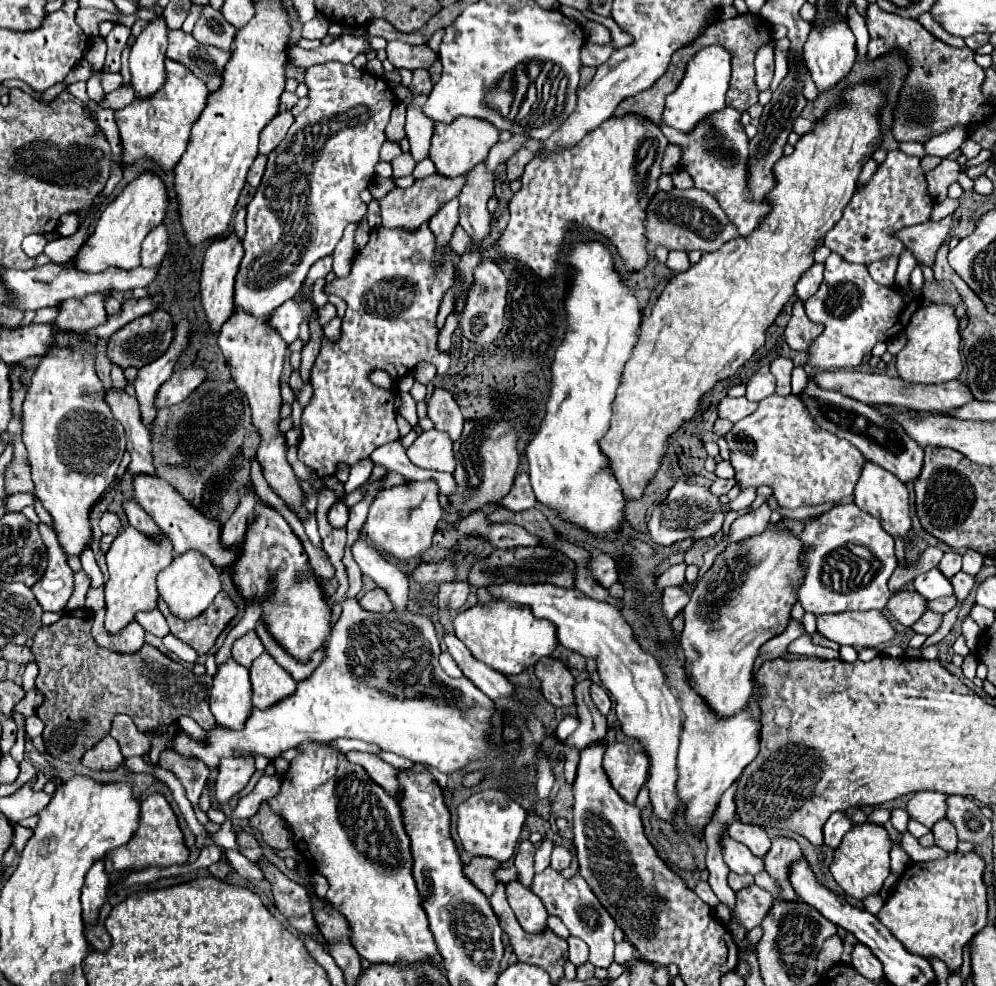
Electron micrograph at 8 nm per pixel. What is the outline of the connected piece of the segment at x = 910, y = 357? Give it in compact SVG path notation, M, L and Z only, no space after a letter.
M952 304L920 306L912 314L904 334L906 346L896 354L896 368L902 380L916 384L942 384L958 378L958 374L962 372L962 358L960 358L958 318L956 308Z

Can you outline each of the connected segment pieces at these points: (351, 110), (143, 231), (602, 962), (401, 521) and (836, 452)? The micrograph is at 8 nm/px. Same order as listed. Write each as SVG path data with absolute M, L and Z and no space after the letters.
M326 62L312 66L306 70L304 84L308 86L310 102L294 120L280 146L268 154L262 184L258 186L252 202L246 206L248 228L242 242L244 258L236 276L234 306L244 308L254 316L266 316L290 300L300 290L310 266L316 260L332 254L342 238L344 228L358 222L366 214L366 204L360 200L360 192L366 190L374 178L378 152L386 140L384 128L396 104L396 94L384 78L358 70L352 64Z
M142 172L134 182L130 182L114 202L104 208L100 214L96 228L92 236L82 244L80 252L74 256L74 268L84 270L84 272L104 272L106 268L122 268L122 270L132 270L140 264L140 244L144 236L156 228L166 214L168 206L168 196L164 182L152 174L152 172Z
M546 868L544 872L534 874L530 890L544 902L550 916L558 916L562 920L562 924L570 930L572 936L576 936L576 938L580 938L588 944L590 962L594 966L608 968L612 964L612 960L614 960L614 938L612 938L612 934L616 930L616 922L604 910L604 906L598 902L598 898L588 888L588 884L584 882L584 878L580 874L576 874L572 878L564 878L560 872Z
M408 480L402 486L392 486L378 492L376 500L370 506L364 532L378 550L386 550L388 554L400 560L408 560L408 558L420 556L430 548L432 536L436 532L436 524L440 518L442 518L442 508L438 502L436 482Z
M768 396L758 408L744 420L736 422L734 428L726 434L726 442L730 446L730 462L736 470L736 480L742 488L768 484L774 488L774 496L782 508L800 508L800 506L818 506L826 502L838 502L846 496L852 496L856 480L860 476L860 468L866 464L864 454L848 440L840 440L830 432L824 432L810 416L808 408L798 396Z

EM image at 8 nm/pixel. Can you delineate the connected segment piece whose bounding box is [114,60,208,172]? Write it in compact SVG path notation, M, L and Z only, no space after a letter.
M166 60L166 84L160 92L156 92L152 98L134 100L130 106L114 110L114 120L120 130L120 142L122 142L122 156L120 164L122 168L130 168L136 160L150 160L158 164L164 172L172 170L180 156L186 150L190 128L202 114L208 98L208 88L202 80L192 76L188 68L174 60Z

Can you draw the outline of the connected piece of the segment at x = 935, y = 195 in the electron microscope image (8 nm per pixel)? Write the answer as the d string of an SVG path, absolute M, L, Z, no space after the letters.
M944 158L934 170L930 170L926 174L926 180L928 180L928 194L932 196L932 200L936 200L936 202L944 200L946 192L948 192L948 186L952 182L956 182L958 174L960 174L958 162L948 160L948 158Z

